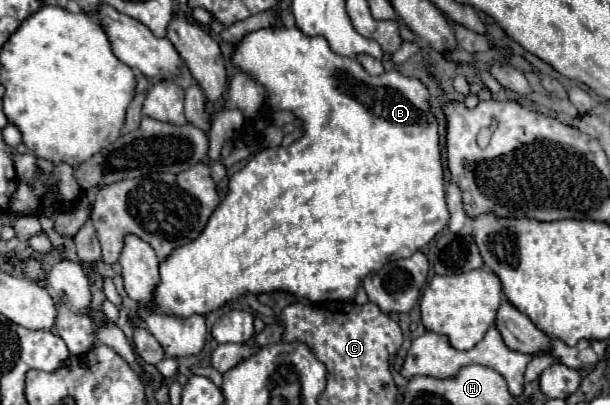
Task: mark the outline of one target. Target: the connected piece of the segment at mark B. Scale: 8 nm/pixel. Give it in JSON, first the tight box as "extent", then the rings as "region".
{"extent":[154,27,450,317],"region":[[[296,27],[262,29],[246,35],[242,43],[234,49],[232,63],[240,67],[244,73],[254,75],[254,79],[258,79],[266,87],[273,111],[284,110],[294,113],[302,121],[304,133],[288,147],[268,147],[256,153],[256,157],[252,157],[244,169],[232,175],[228,197],[224,197],[224,201],[218,205],[212,219],[204,227],[202,235],[194,243],[188,243],[186,247],[178,247],[178,251],[174,251],[170,259],[164,259],[160,263],[160,285],[156,287],[154,293],[154,309],[158,313],[170,311],[180,317],[190,317],[196,313],[206,315],[222,307],[226,301],[238,299],[244,293],[268,293],[268,291],[290,291],[298,299],[308,299],[312,303],[354,301],[356,289],[362,285],[368,273],[380,271],[390,261],[414,255],[416,251],[424,249],[424,245],[428,245],[448,225],[450,211],[446,207],[446,195],[444,195],[444,169],[440,155],[438,121],[430,107],[430,91],[420,79],[406,77],[400,71],[384,71],[382,75],[372,77],[364,71],[364,67],[356,59],[334,53],[324,37],[308,37]]]}

